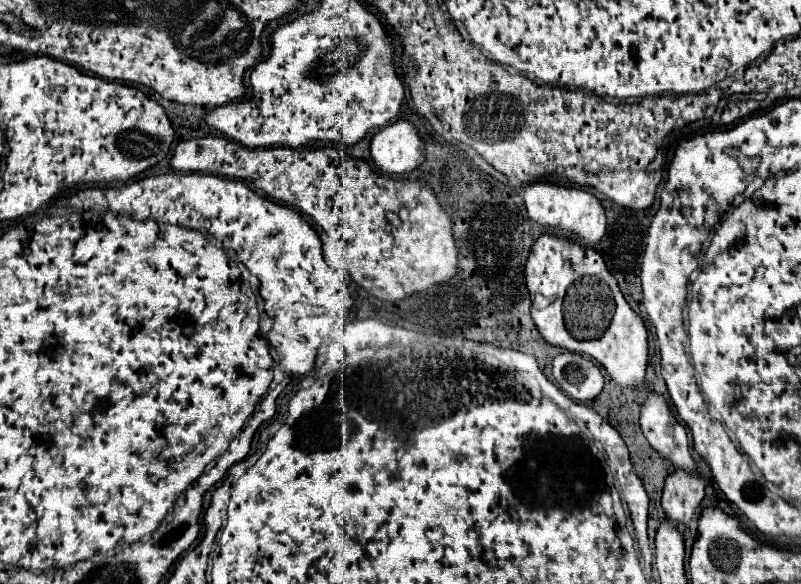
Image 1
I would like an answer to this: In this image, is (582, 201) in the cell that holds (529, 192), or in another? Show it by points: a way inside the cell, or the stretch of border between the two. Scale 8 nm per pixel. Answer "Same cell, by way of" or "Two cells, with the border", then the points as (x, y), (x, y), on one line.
Same cell, by way of (558, 196)

